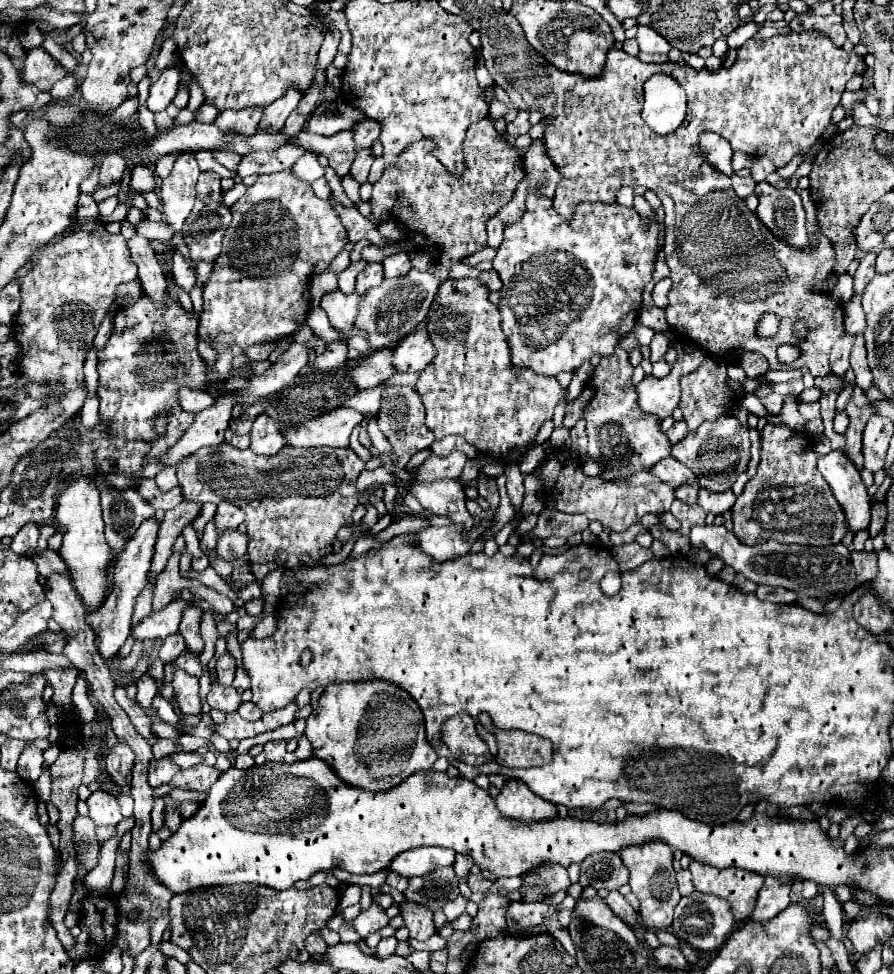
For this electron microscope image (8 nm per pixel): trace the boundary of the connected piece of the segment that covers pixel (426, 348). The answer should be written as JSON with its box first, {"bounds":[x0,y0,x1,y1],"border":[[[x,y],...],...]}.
{"bounds":[393,329,435,373],"border":[[[421,329],[397,341],[393,351],[393,367],[399,373],[419,373],[435,357],[435,345]]]}

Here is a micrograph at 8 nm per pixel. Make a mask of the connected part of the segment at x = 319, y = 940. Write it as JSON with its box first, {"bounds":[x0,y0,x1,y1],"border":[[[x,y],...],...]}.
{"bounds":[305,931,327,957],"border":[[[313,931],[313,933],[305,939],[305,949],[309,951],[311,957],[313,957],[313,955],[321,955],[321,953],[325,953],[327,943],[323,941],[323,937],[321,937],[319,931]]]}

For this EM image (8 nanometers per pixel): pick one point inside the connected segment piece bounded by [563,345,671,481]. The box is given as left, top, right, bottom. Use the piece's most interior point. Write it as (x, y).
(622, 438)

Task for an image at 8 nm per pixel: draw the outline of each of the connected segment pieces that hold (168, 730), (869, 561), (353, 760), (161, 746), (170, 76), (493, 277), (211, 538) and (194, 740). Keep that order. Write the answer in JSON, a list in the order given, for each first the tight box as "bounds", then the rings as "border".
[{"bounds":[151,719,179,740],"border":[[[153,719],[151,721],[152,730],[155,736],[160,739],[173,739],[175,740],[179,733],[176,729],[168,723],[163,722],[160,719]]]},{"bounds":[851,551,877,587],"border":[[[853,551],[851,553],[853,567],[857,571],[857,587],[871,583],[877,575],[877,555],[875,553],[865,553],[865,551]]]},{"bounds":[305,681,437,791],"border":[[[361,681],[361,683],[333,683],[329,685],[315,711],[307,717],[305,737],[313,745],[313,755],[325,761],[333,771],[341,777],[341,781],[369,789],[369,791],[385,791],[405,781],[409,775],[417,771],[429,771],[437,761],[437,753],[425,739],[423,713],[419,705],[409,697],[409,693],[381,681]]]},{"bounds":[153,741,175,759],"border":[[[157,741],[153,745],[153,759],[169,755],[169,753],[175,753],[175,743],[171,743],[171,741]]]},{"bounds":[147,69,179,113],"border":[[[165,69],[159,77],[157,83],[151,85],[151,91],[149,91],[149,99],[147,99],[147,109],[157,113],[157,111],[165,111],[175,93],[179,89],[179,71],[177,69]]]},{"bounds":[481,269,501,291],"border":[[[495,269],[483,271],[483,273],[481,273],[481,281],[487,283],[489,291],[499,291],[499,289],[501,289],[501,279],[499,279],[499,275],[497,275]]]},{"bounds":[201,521,217,549],"border":[[[209,521],[207,523],[207,527],[205,527],[205,533],[203,533],[203,541],[201,541],[201,545],[205,547],[205,549],[215,549],[215,543],[217,543],[217,529],[215,529],[215,523],[213,521]]]},{"bounds":[179,735,211,751],"border":[[[181,735],[179,737],[179,747],[181,751],[197,751],[201,747],[211,747],[211,741],[209,739],[201,739],[201,737],[193,737],[193,735]]]}]

